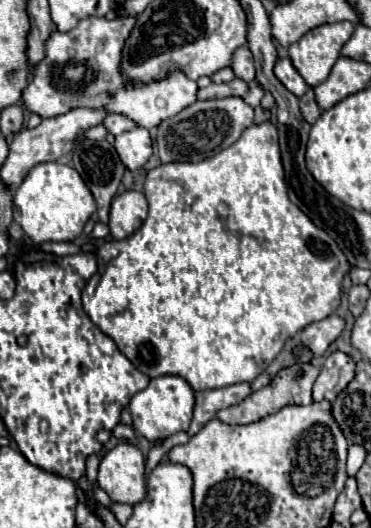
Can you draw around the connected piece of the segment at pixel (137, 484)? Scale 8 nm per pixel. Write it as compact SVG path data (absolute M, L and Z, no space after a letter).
M120 442L108 450L100 460L98 484L112 502L136 504L144 500L146 480L142 452L128 442Z

